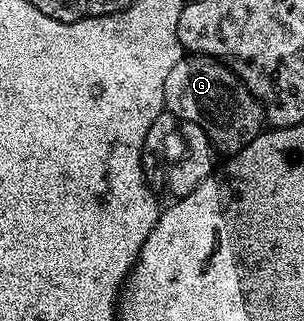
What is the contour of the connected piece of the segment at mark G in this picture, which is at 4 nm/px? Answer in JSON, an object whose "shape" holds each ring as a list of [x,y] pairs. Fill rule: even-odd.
{"shape":[[[206,55],[184,57],[172,65],[168,81],[164,81],[165,110],[182,123],[200,125],[208,133],[215,152],[229,157],[248,145],[264,130],[264,116],[258,98],[217,59]]]}

